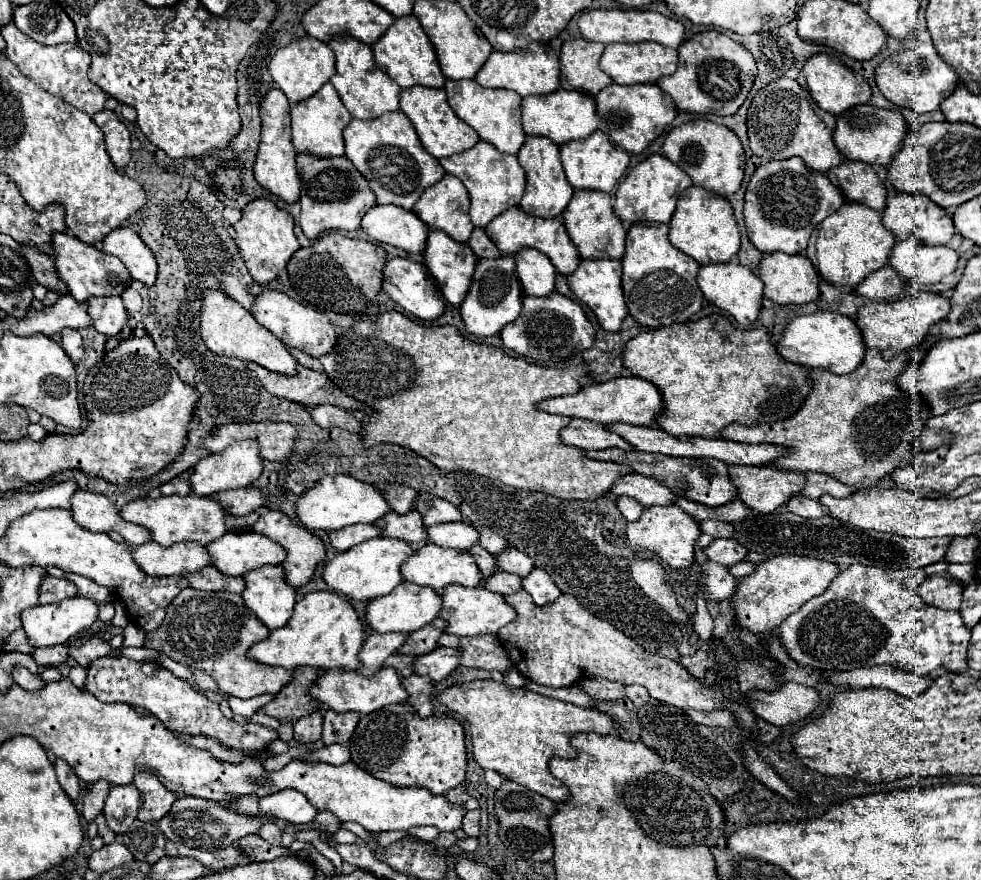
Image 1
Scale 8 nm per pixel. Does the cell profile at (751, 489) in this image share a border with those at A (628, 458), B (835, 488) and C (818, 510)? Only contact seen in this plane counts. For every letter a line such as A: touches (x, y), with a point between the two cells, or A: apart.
A: touches (732, 482)
B: touches (805, 482)
C: touches (791, 497)

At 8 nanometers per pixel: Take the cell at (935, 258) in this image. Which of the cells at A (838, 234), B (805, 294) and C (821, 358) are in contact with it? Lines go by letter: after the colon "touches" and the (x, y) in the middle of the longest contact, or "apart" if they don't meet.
A: touches (891, 251)
B: apart
C: apart

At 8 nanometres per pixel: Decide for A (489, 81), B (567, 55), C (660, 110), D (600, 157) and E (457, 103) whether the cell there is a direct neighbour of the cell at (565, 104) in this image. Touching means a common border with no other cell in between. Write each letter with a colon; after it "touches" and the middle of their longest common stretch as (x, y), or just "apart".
A: touches (541, 94)
B: touches (578, 90)
C: touches (596, 112)
D: touches (579, 139)
E: touches (520, 117)

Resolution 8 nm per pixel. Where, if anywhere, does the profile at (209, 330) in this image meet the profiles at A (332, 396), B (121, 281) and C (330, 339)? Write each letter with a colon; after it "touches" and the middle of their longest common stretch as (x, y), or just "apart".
A: touches (274, 371)
B: apart
C: touches (268, 329)

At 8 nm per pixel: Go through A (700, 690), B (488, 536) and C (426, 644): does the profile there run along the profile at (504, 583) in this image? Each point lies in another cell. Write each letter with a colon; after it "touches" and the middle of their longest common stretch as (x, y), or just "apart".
A: touches (513, 593)
B: apart
C: apart

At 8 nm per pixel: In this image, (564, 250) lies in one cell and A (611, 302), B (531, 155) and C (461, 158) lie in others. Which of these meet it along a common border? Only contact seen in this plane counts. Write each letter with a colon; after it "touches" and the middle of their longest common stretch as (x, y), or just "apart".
A: touches (575, 268)
B: touches (536, 215)
C: touches (501, 214)

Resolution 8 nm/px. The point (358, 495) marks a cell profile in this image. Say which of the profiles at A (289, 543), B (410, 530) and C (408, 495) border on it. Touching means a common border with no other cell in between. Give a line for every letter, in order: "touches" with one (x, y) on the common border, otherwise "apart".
A: touches (305, 526)
B: touches (383, 516)
C: touches (386, 499)

